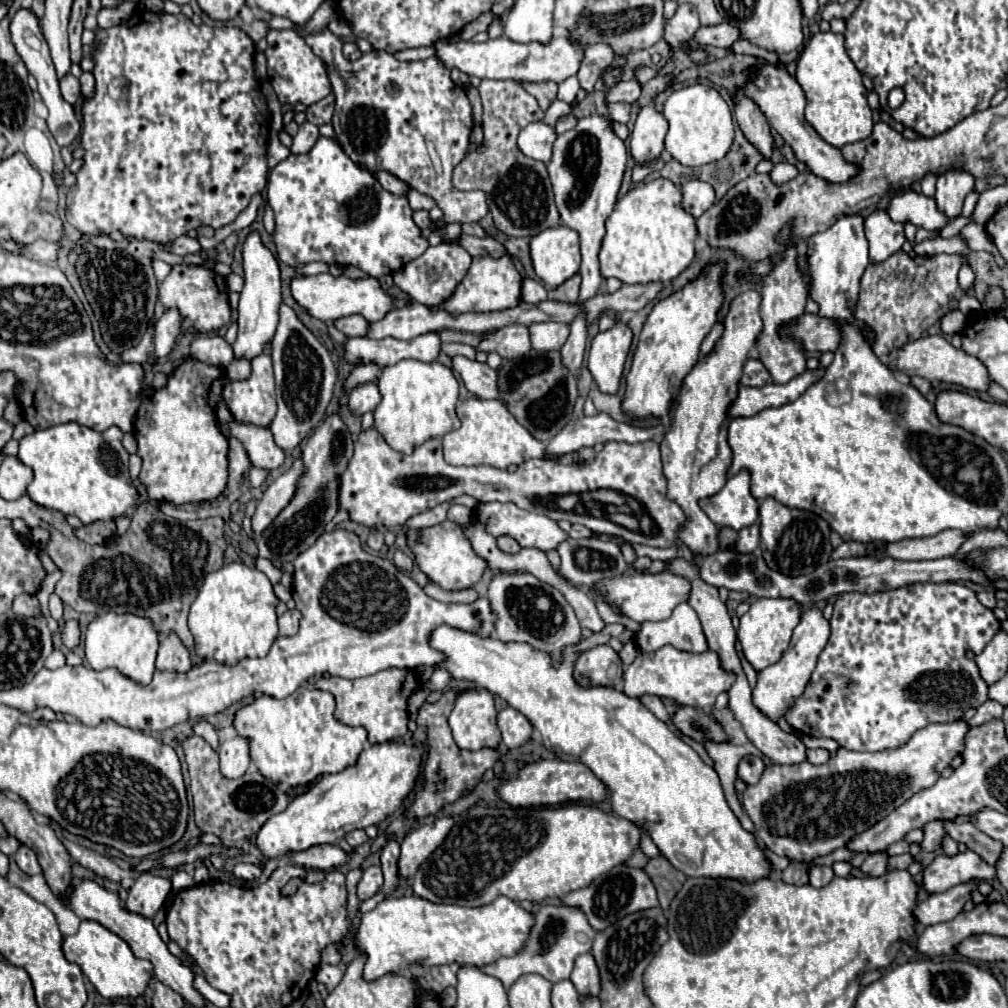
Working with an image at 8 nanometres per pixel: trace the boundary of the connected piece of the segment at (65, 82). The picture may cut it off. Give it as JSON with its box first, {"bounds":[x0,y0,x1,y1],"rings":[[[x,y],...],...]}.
{"bounds":[60,74,80,104],"rings":[[[66,74],[66,78],[60,78],[60,90],[62,90],[62,98],[70,104],[76,104],[80,98],[80,84],[78,78],[74,78],[72,74]]]}

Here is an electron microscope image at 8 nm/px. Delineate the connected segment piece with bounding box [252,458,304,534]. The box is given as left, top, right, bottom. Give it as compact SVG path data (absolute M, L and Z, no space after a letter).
M296 458L292 468L266 488L252 516L252 528L256 534L262 534L270 526L270 522L290 504L290 500L298 490L298 480L302 478L302 474L304 474L304 462L302 458Z

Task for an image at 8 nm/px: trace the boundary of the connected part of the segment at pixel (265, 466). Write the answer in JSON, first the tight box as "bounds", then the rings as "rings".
{"bounds":[218,418,284,472],"rings":[[[234,418],[228,424],[222,424],[218,420],[218,426],[226,438],[236,438],[242,442],[252,466],[270,472],[284,464],[284,452],[280,446],[276,446],[268,428],[254,426],[254,424],[242,424]]]}

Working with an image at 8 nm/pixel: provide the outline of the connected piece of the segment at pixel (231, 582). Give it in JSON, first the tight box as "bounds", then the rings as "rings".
{"bounds":[188,562,278,664],"rings":[[[242,562],[226,564],[206,576],[188,616],[196,640],[196,654],[222,664],[236,664],[240,658],[266,656],[278,636],[278,598],[268,576]]]}

